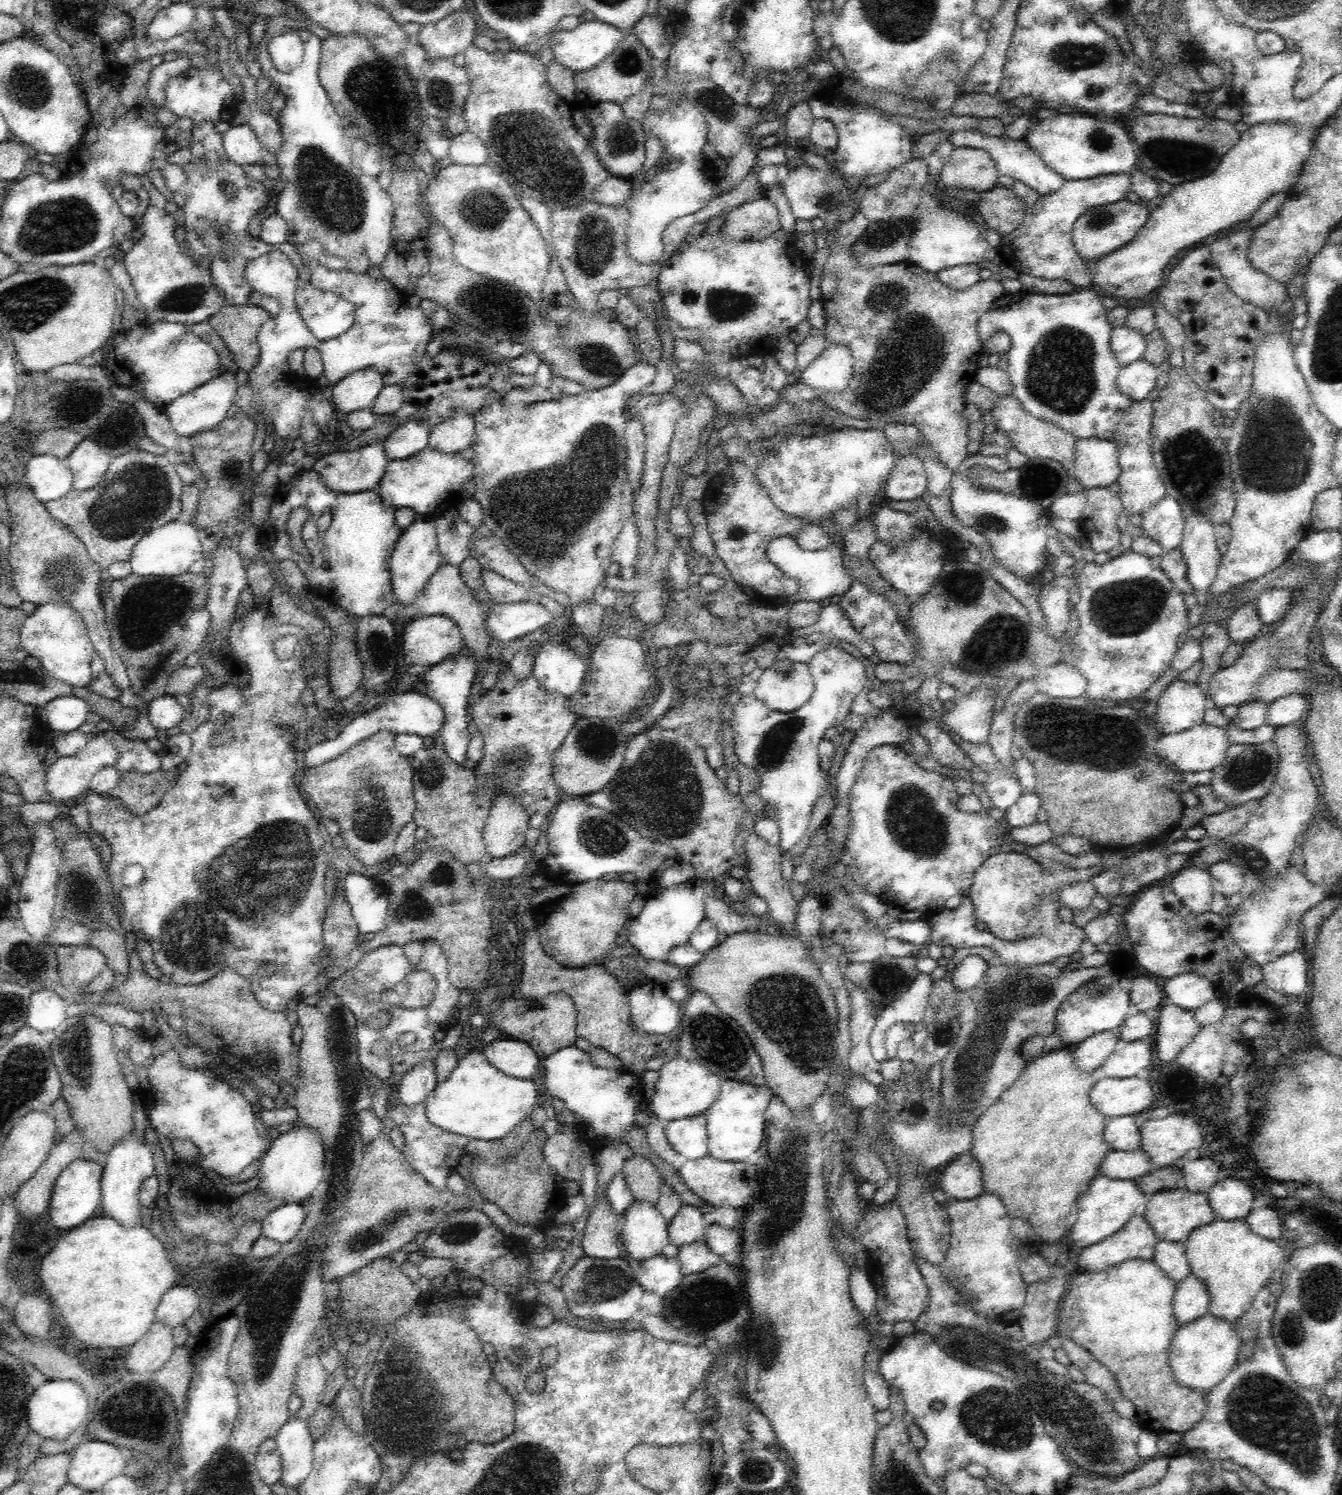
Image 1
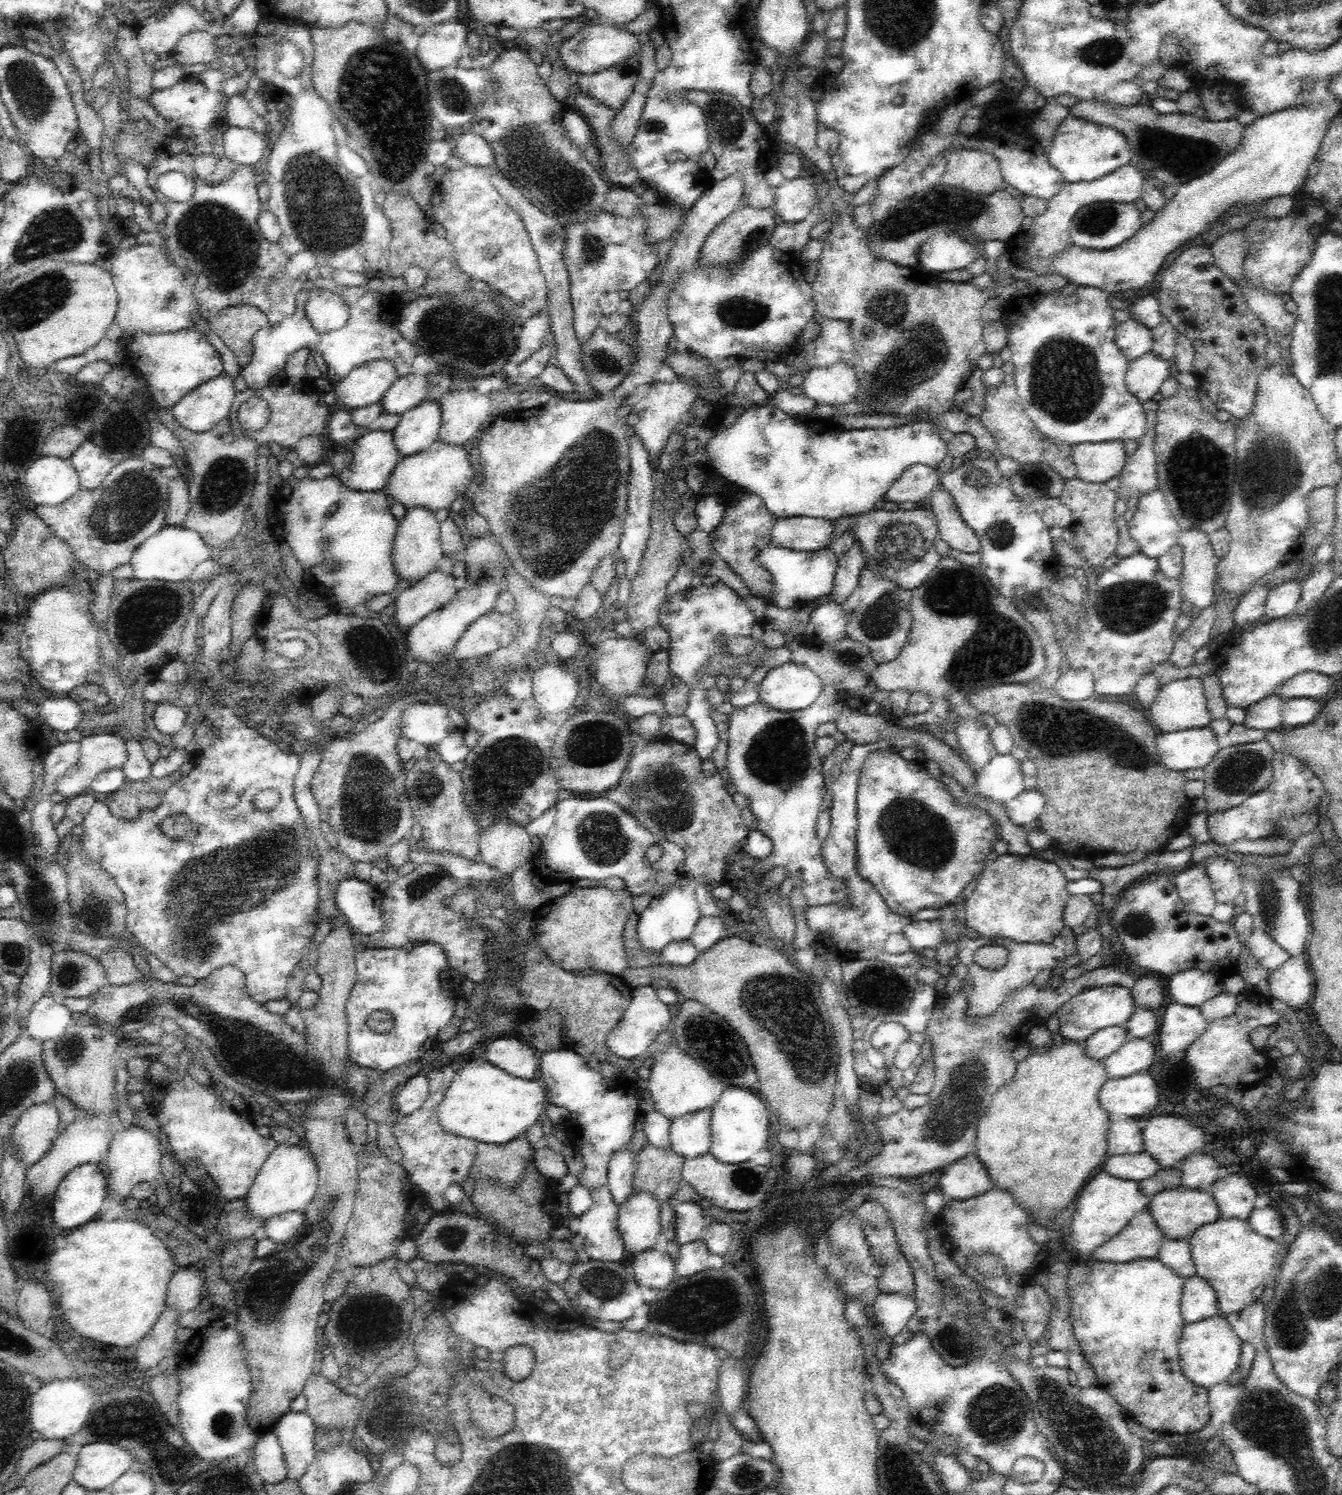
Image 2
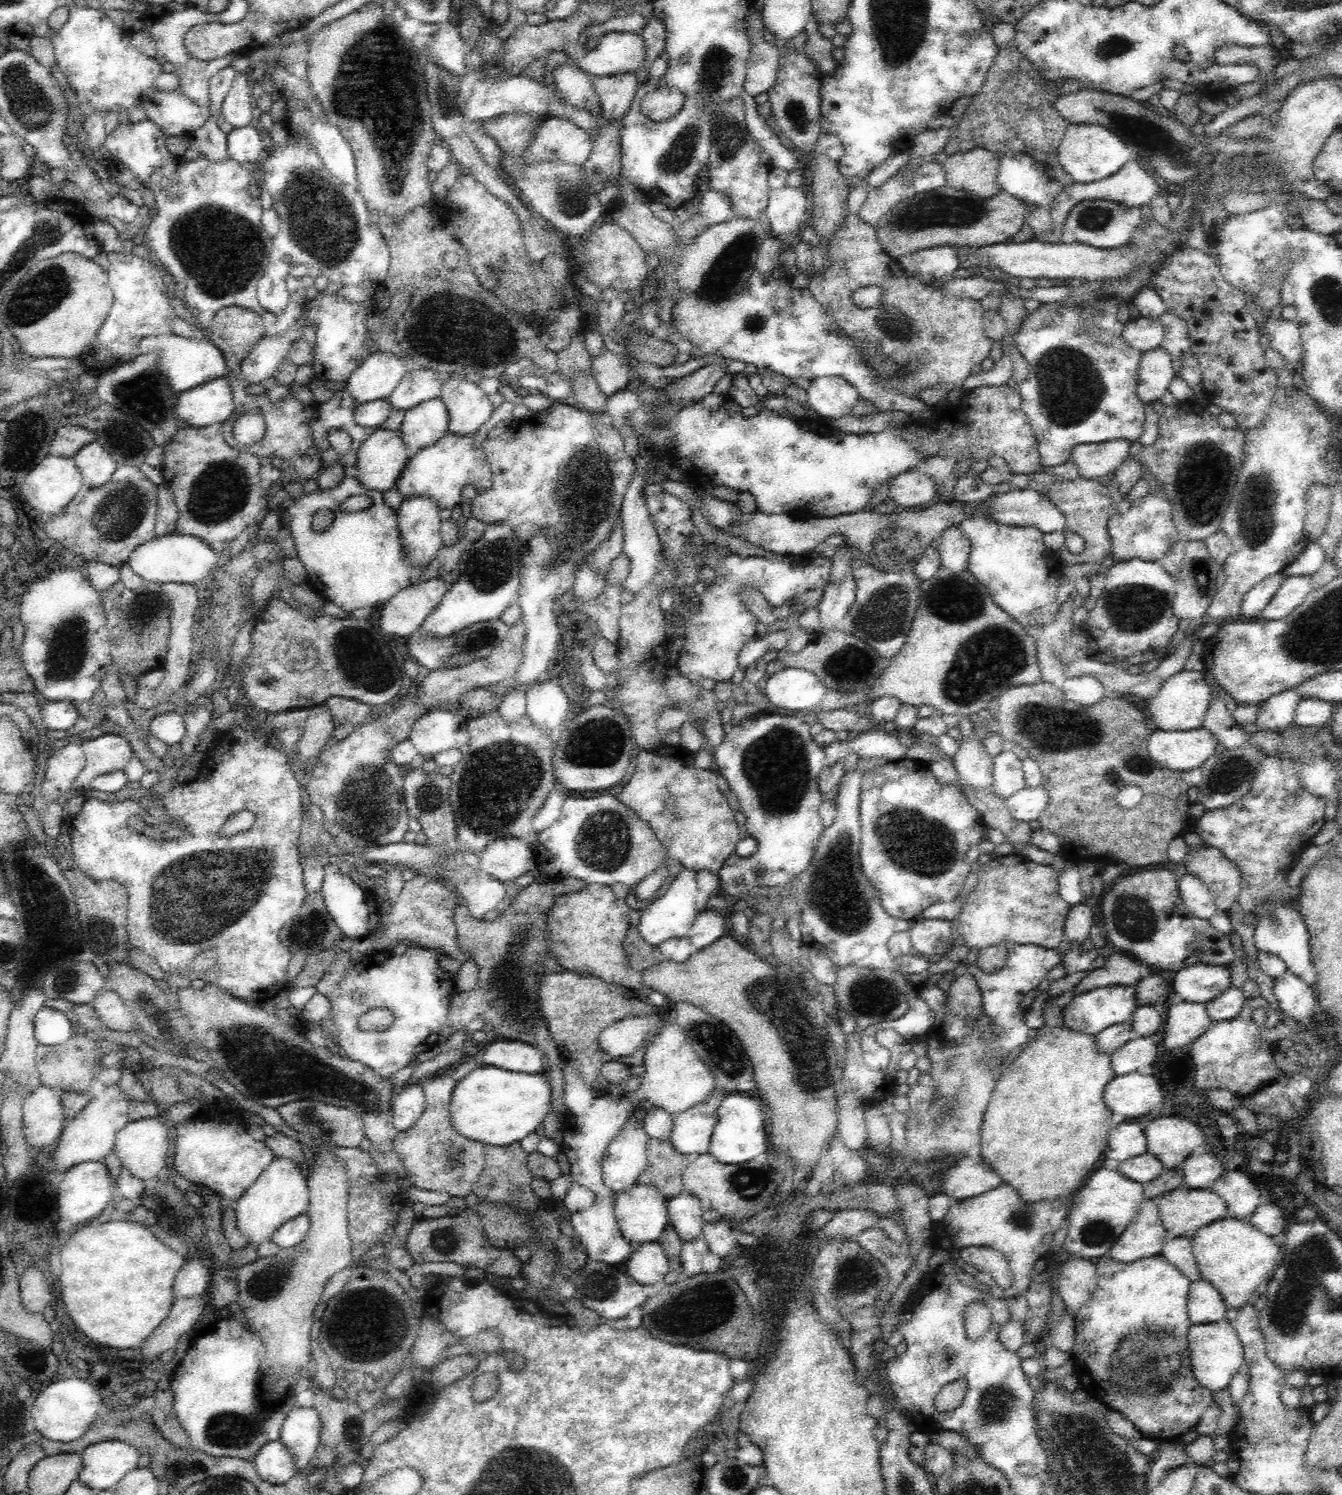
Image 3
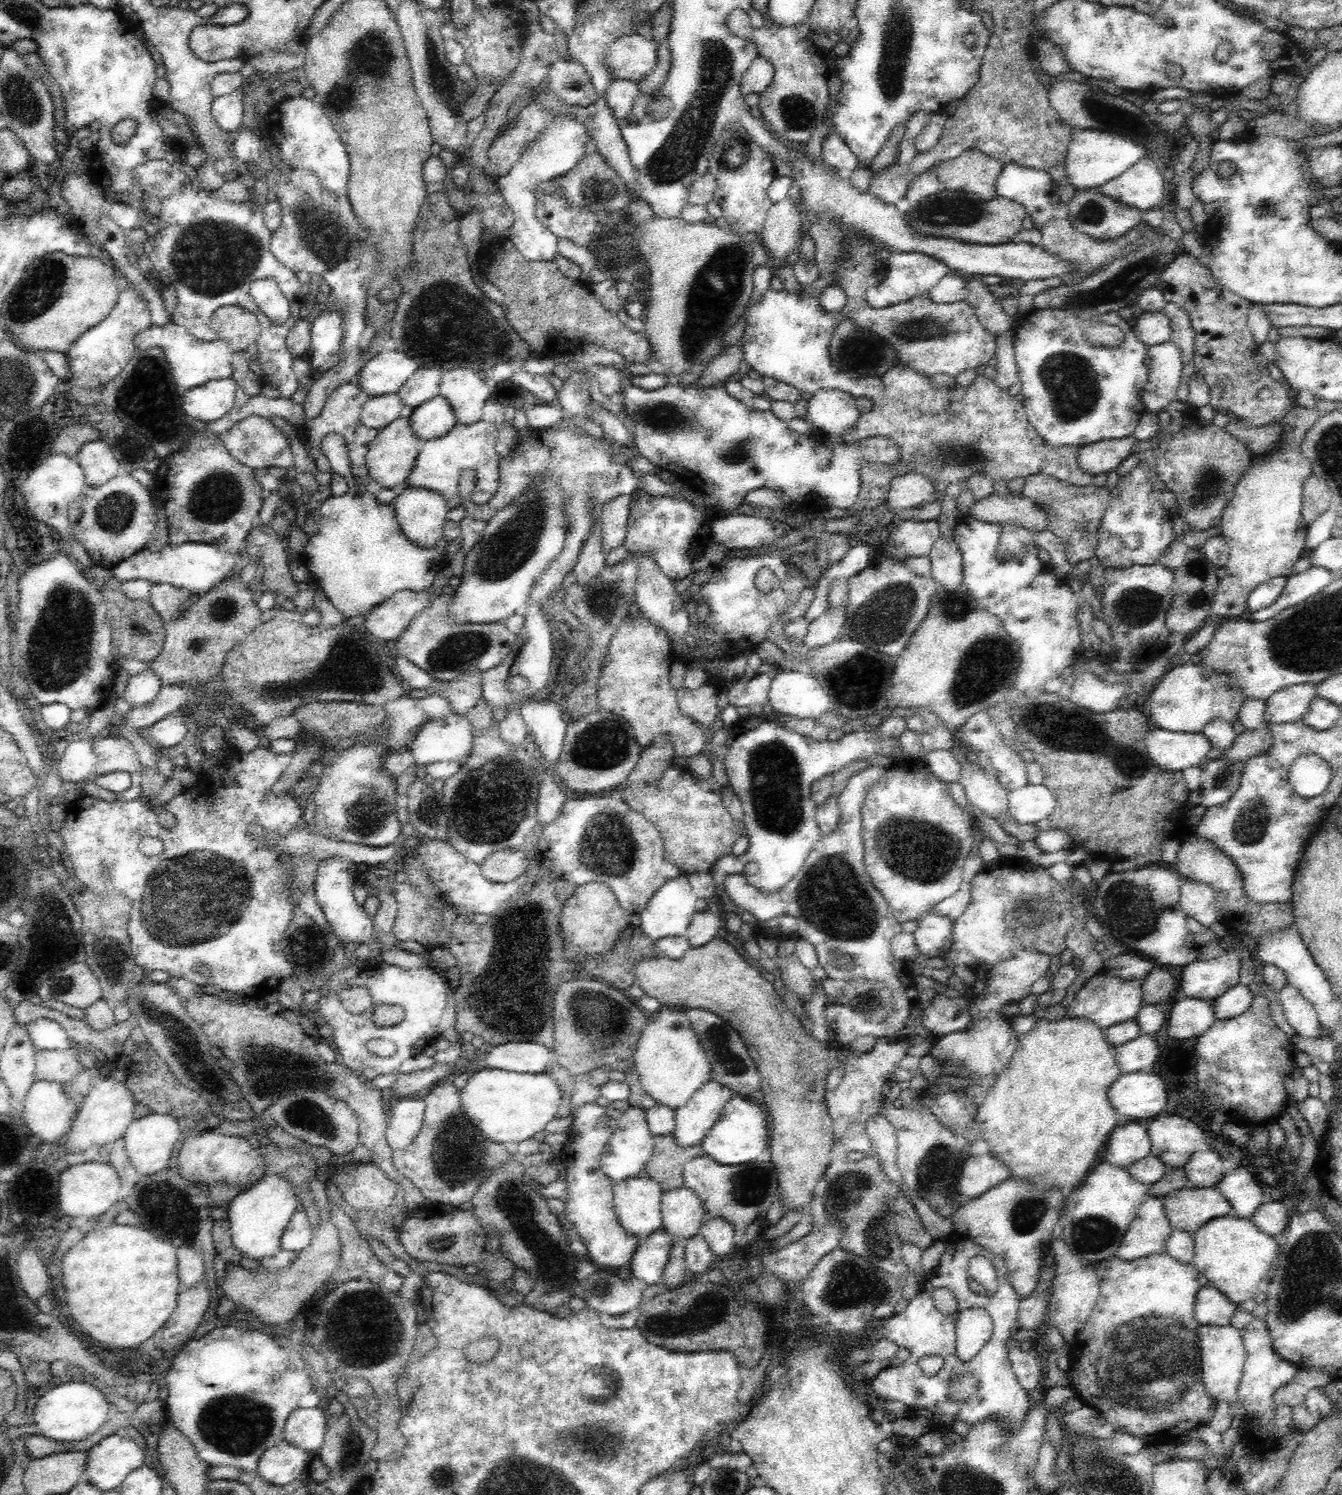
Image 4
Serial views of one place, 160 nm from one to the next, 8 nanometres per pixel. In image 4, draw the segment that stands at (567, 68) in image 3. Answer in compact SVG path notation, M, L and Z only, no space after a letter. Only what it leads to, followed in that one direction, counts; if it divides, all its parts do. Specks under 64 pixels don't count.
M558 59L558 62L552 63L547 80L546 88L555 94L559 102L588 107L598 100L591 76L580 62Z

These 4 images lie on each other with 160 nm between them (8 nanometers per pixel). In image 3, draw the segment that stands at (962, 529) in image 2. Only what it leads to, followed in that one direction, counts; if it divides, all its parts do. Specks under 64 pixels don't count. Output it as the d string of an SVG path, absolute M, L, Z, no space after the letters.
M952 524L944 529L936 551L939 554L939 563L950 572L962 572L968 569L971 542L960 524Z

